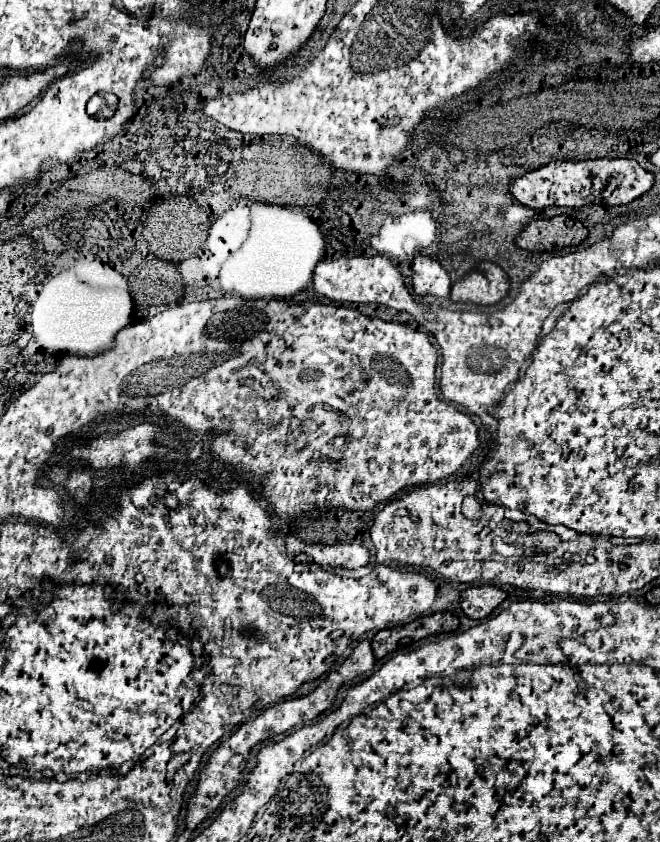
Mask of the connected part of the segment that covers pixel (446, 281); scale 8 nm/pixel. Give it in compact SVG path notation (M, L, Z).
M416 254L412 264L412 288L418 296L432 294L436 298L448 298L452 282L446 270L436 260Z

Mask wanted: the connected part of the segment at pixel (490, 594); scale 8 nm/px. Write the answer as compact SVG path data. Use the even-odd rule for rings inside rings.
M492 584L472 586L460 594L460 606L464 614L472 620L482 620L492 614L492 610L506 598L506 592Z

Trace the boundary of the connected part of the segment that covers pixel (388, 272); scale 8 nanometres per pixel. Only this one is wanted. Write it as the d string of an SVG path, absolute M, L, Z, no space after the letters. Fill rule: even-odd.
M386 256L322 260L314 270L314 280L316 280L316 292L332 302L350 302L350 304L374 302L374 304L390 306L394 310L410 312L412 316L418 316L422 310L422 304L410 296L410 292L404 286L402 274L392 266L392 262Z

